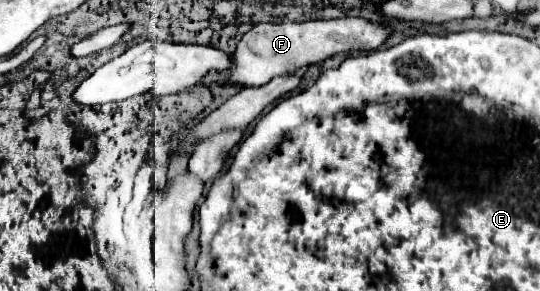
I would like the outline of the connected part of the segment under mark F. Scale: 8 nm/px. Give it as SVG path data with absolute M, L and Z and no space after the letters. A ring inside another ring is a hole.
M359 17L305 21L305 23L259 23L243 35L235 53L229 55L231 67L227 71L209 71L199 83L205 87L229 83L239 87L261 87L279 75L293 75L303 67L323 63L345 51L371 51L389 37L389 29Z

